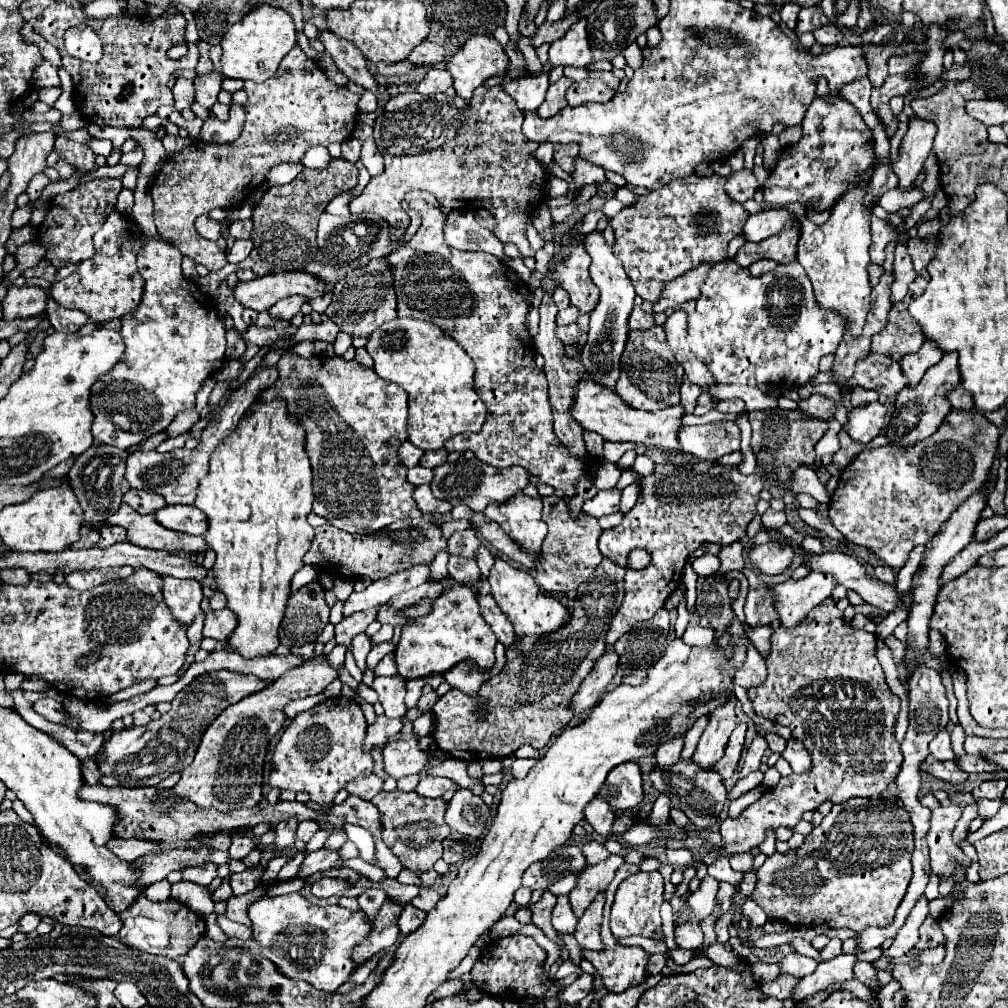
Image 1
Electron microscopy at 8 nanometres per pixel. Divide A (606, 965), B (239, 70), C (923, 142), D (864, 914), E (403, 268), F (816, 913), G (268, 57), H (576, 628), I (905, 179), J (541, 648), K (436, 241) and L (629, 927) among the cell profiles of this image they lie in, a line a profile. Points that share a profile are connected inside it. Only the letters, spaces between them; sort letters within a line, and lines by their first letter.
A
B G
C I
D F
E K
H J
L

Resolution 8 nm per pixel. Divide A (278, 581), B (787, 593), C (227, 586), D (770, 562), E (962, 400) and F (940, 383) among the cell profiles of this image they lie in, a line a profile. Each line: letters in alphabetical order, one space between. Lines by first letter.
A C
B
D
E
F

